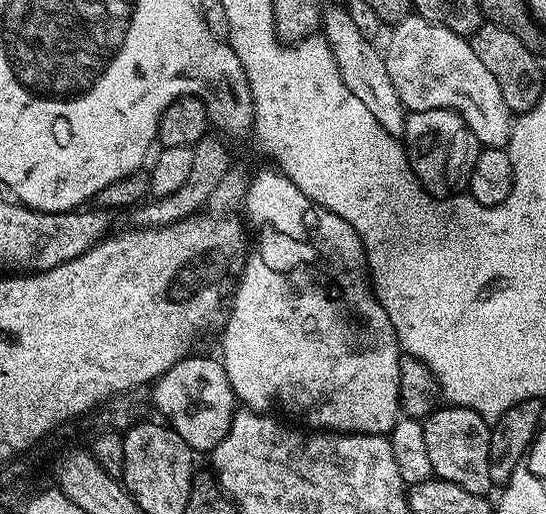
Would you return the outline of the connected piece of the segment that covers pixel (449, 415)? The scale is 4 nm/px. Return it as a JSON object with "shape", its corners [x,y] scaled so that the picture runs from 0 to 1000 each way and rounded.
{"shape":[[[808,788],[795,804],[775,815],[780,848],[780,879],[797,928],[811,938],[839,942],[863,961],[892,963],[903,951],[897,934],[897,852],[896,815],[885,813],[852,790]]]}

